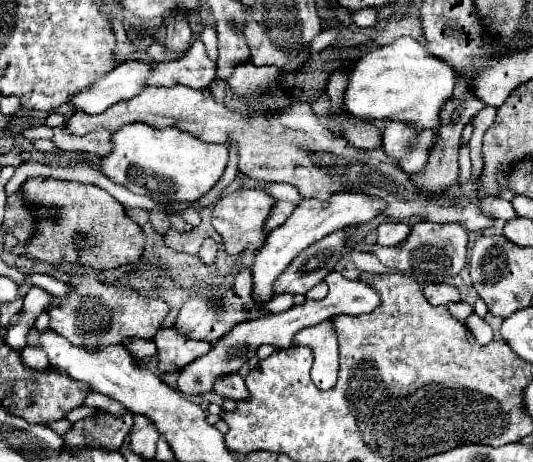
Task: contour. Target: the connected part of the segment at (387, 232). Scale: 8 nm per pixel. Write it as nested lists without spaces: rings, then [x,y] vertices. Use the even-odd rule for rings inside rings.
[[[385,222],[379,226],[379,236],[377,244],[379,246],[399,246],[407,236],[411,228],[403,222]]]

